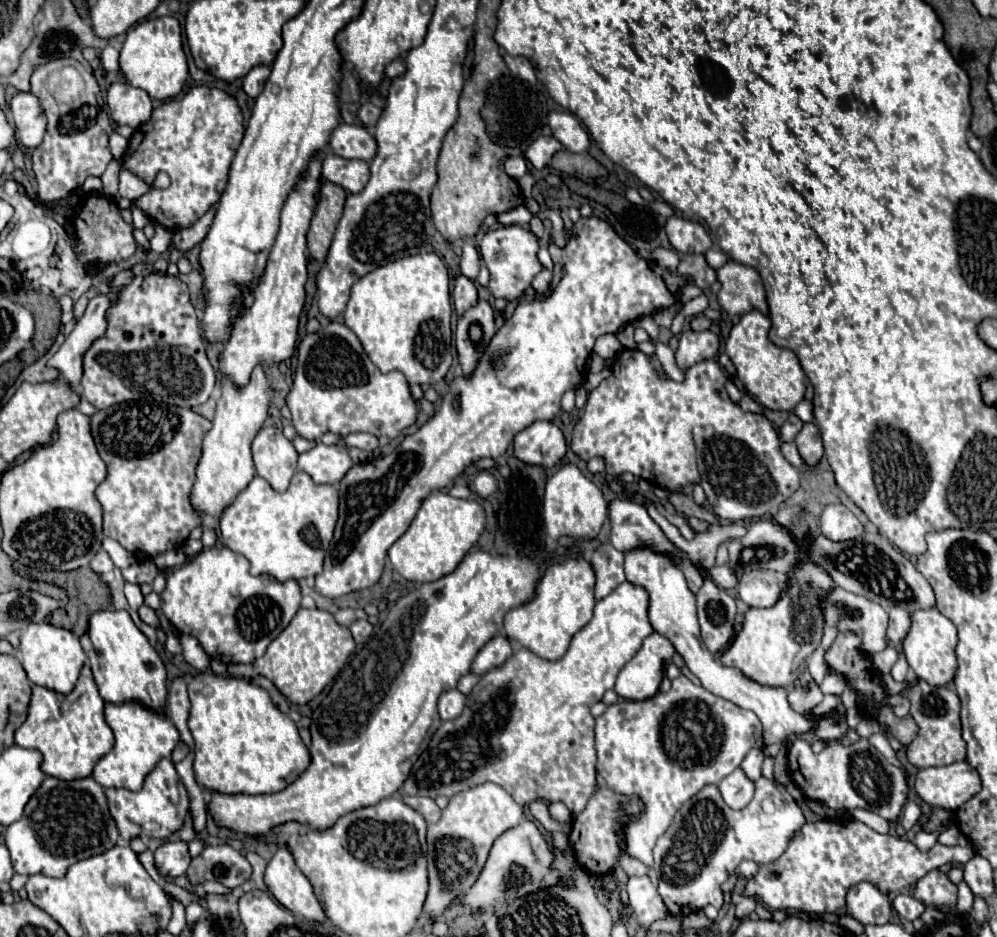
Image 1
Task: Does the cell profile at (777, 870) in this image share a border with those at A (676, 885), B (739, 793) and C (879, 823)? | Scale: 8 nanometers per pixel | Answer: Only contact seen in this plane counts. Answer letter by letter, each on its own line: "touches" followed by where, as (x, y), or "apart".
A: touches (786, 847)
B: apart
C: touches (866, 825)

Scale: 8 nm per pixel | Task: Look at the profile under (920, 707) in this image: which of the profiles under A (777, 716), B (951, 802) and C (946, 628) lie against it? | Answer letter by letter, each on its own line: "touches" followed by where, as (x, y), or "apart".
A: apart
B: touches (942, 765)
C: touches (930, 683)

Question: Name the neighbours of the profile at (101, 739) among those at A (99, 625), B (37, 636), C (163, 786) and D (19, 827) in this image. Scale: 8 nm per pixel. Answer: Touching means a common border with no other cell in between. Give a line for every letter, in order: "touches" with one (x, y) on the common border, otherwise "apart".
A: touches (95, 682)
B: touches (59, 691)
C: apart
D: touches (66, 779)

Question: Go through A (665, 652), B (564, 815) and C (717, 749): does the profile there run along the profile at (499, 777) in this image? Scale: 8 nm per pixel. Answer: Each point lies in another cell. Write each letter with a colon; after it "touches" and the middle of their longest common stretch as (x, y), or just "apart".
A: touches (631, 658)
B: touches (563, 803)
C: touches (595, 751)

